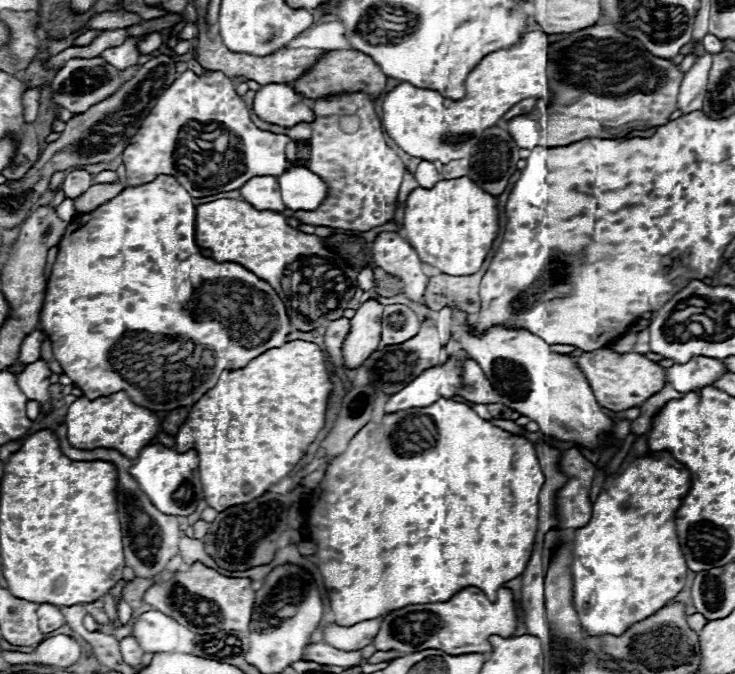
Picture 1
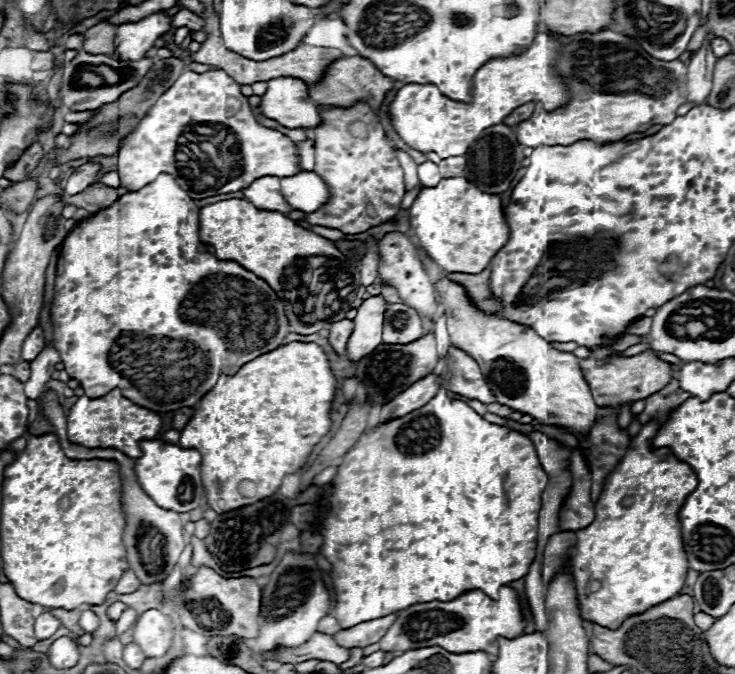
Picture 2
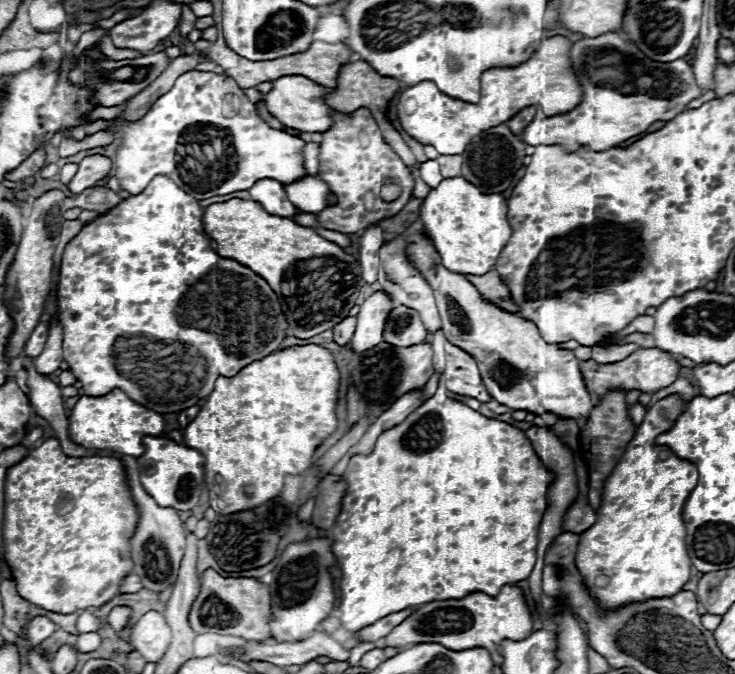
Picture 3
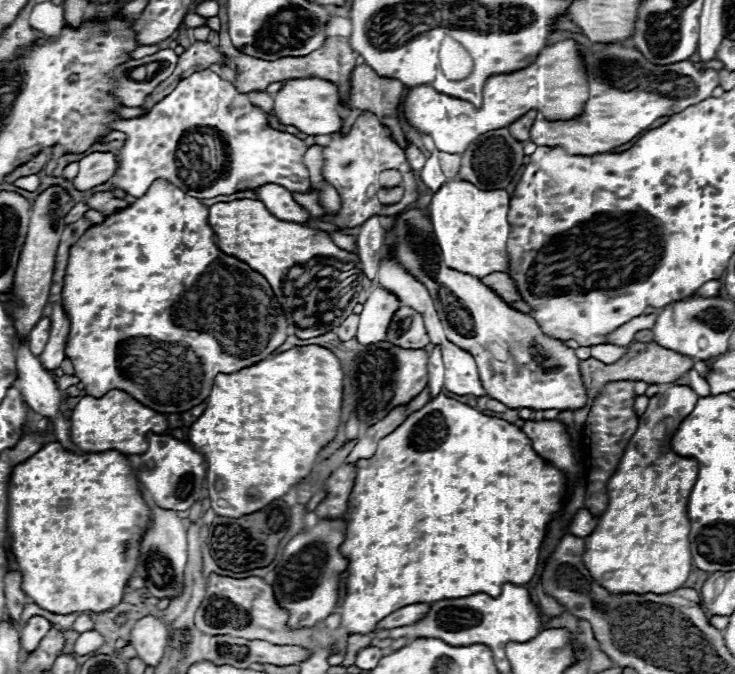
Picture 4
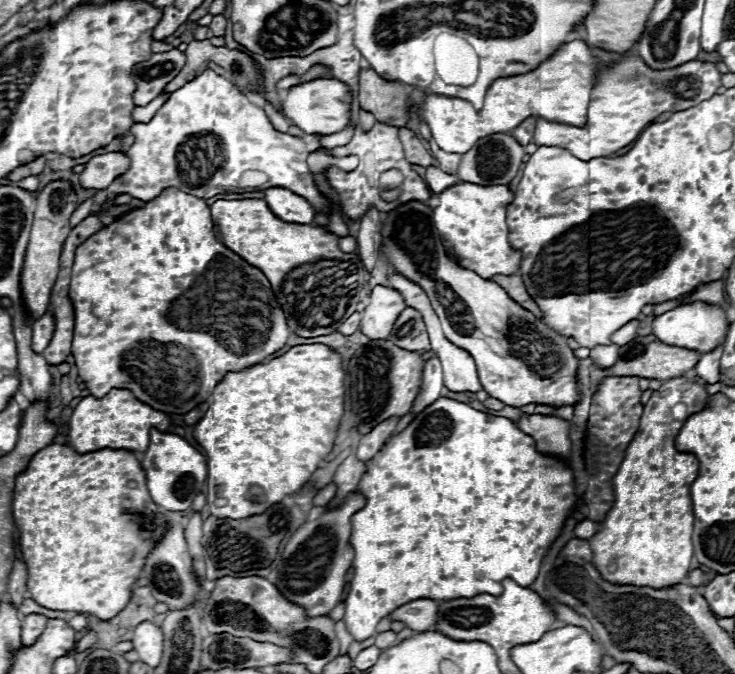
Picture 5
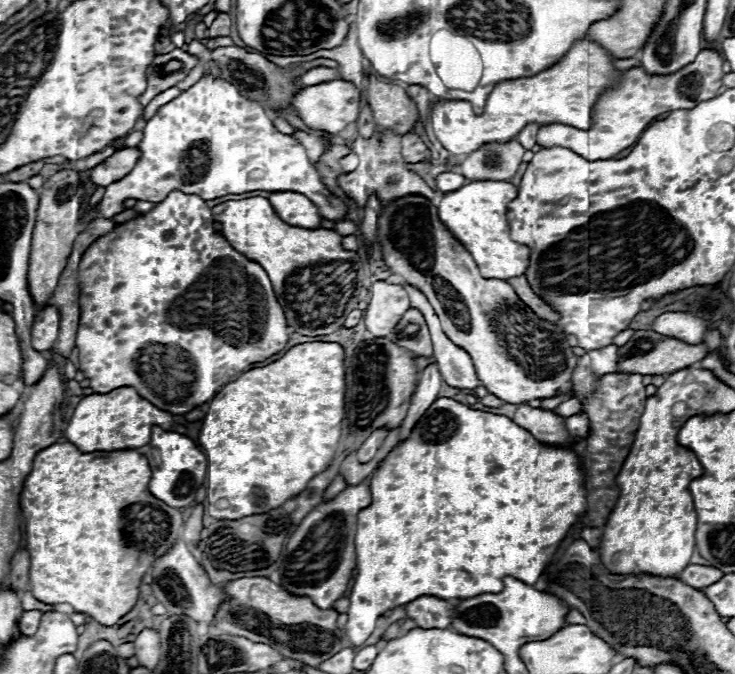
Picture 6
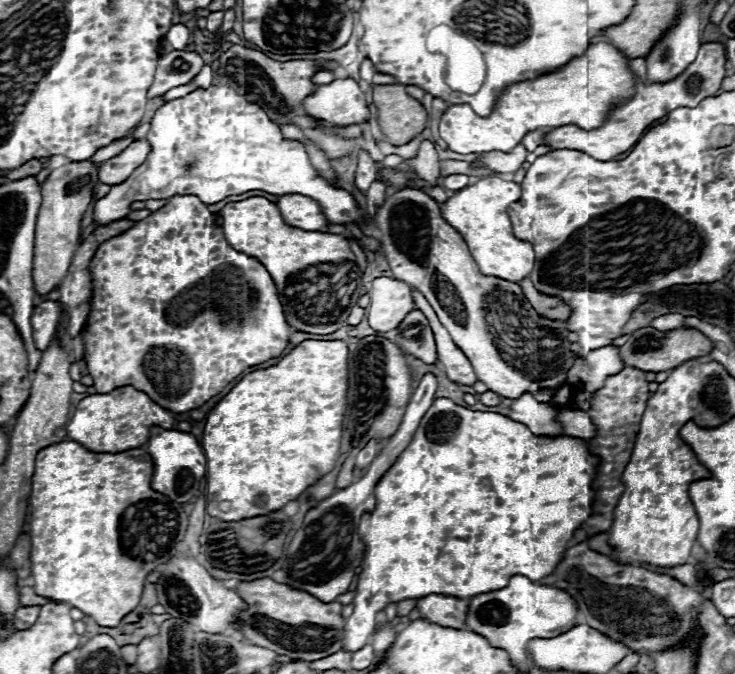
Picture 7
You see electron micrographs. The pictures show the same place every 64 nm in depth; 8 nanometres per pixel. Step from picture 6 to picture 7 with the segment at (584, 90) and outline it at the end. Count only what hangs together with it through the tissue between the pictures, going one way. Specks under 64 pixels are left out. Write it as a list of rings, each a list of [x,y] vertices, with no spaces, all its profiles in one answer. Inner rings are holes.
[[[594,42],[588,50],[588,54],[570,60],[564,68],[552,74],[510,86],[488,118],[476,116],[468,104],[450,106],[440,120],[442,140],[458,154],[482,154],[492,150],[510,152],[528,132],[538,128],[558,128],[566,124],[576,124],[584,130],[600,128],[618,102],[634,96],[636,76],[628,68],[630,58],[626,58],[616,46]]]

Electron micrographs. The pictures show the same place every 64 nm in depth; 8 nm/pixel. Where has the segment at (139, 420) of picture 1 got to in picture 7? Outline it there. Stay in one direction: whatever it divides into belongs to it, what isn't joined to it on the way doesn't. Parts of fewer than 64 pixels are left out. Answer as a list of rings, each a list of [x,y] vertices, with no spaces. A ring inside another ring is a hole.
[[[122,386],[108,394],[90,394],[84,400],[80,400],[66,430],[74,442],[82,444],[92,452],[118,454],[146,444],[150,438],[150,426],[162,426],[170,430],[172,424],[174,424],[174,414],[170,410],[158,406],[144,392],[132,386]]]

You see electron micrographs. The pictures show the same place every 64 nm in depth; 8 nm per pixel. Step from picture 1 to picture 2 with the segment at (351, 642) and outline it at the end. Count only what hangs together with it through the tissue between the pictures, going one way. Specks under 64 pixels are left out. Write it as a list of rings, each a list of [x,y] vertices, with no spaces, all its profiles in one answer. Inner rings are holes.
[[[388,614],[380,620],[370,620],[368,624],[358,624],[356,628],[348,628],[348,630],[340,630],[334,640],[344,646],[344,648],[354,648],[354,646],[368,646],[368,644],[374,644],[378,642],[386,630],[394,624],[394,620],[398,618],[398,614]]]

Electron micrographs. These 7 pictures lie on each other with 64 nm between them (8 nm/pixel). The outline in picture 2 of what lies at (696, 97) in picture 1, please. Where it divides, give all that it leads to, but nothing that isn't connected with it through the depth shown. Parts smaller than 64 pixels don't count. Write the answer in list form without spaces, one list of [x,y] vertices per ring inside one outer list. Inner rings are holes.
[[[708,32],[702,42],[702,48],[694,52],[688,64],[688,102],[694,102],[696,106],[700,106],[712,90],[712,70],[716,64],[716,56],[710,42],[714,38],[716,34]]]

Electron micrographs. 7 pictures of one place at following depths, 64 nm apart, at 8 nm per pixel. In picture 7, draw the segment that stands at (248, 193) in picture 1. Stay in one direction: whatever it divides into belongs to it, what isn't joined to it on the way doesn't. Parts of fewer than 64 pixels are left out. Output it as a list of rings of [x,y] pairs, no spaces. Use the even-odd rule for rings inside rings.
[[[280,196],[278,208],[286,224],[302,230],[328,232],[328,218],[324,216],[320,204],[308,196]]]

